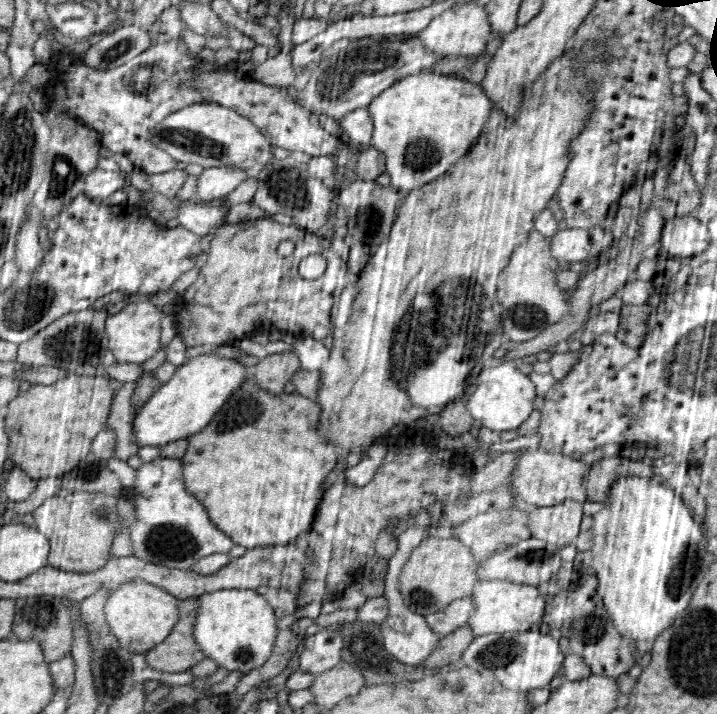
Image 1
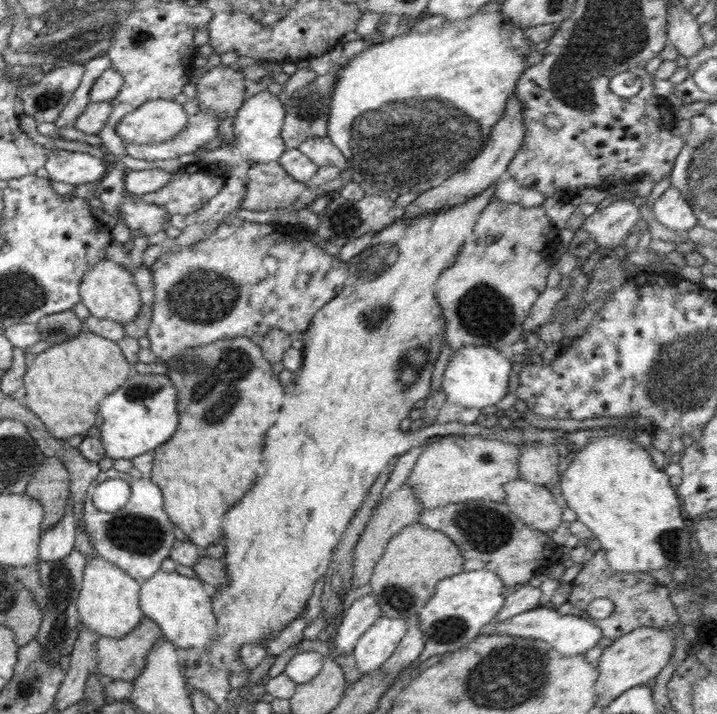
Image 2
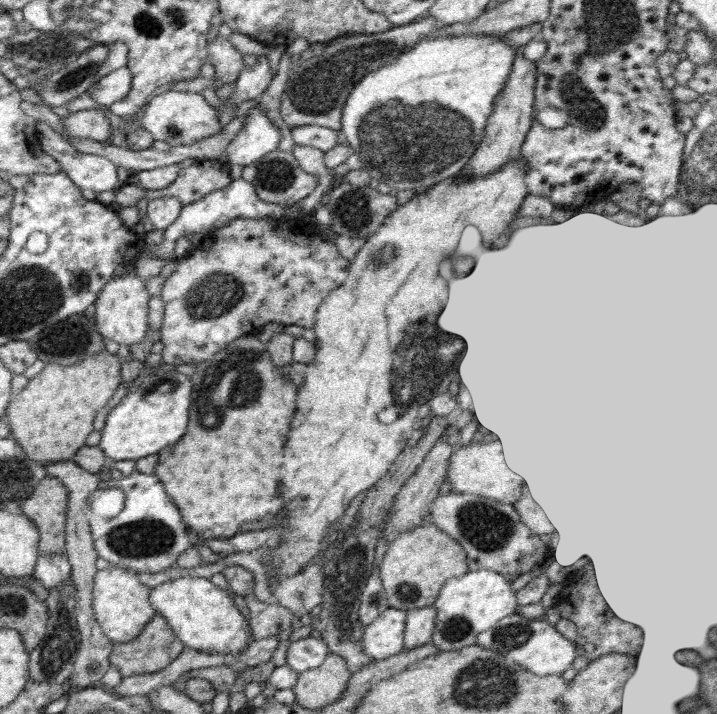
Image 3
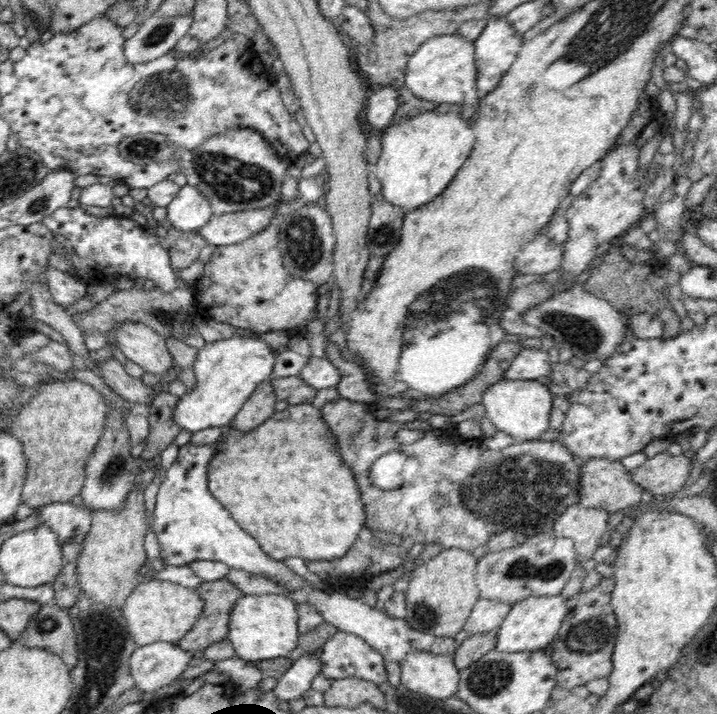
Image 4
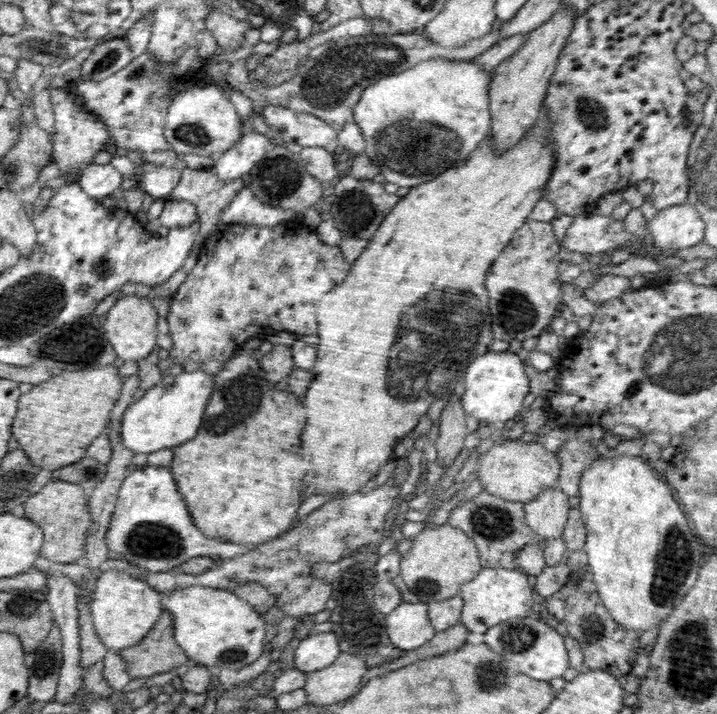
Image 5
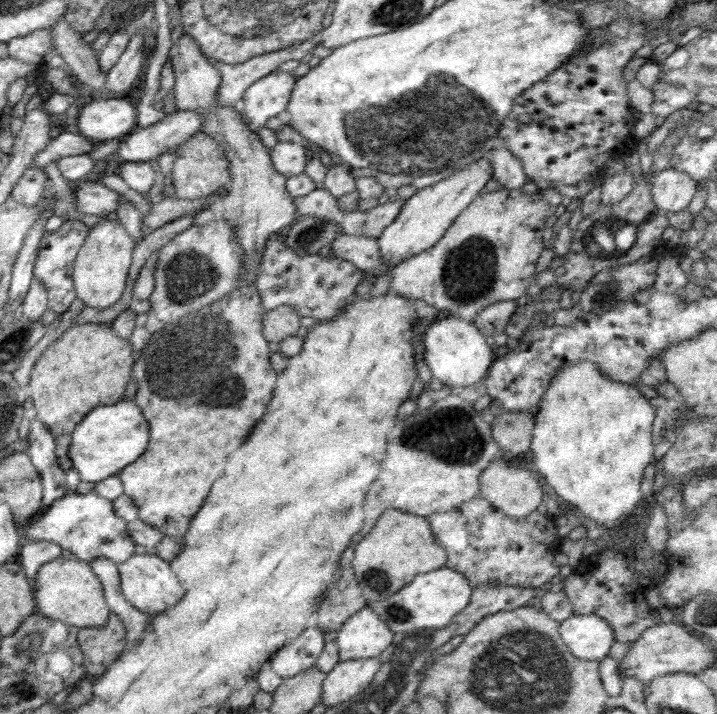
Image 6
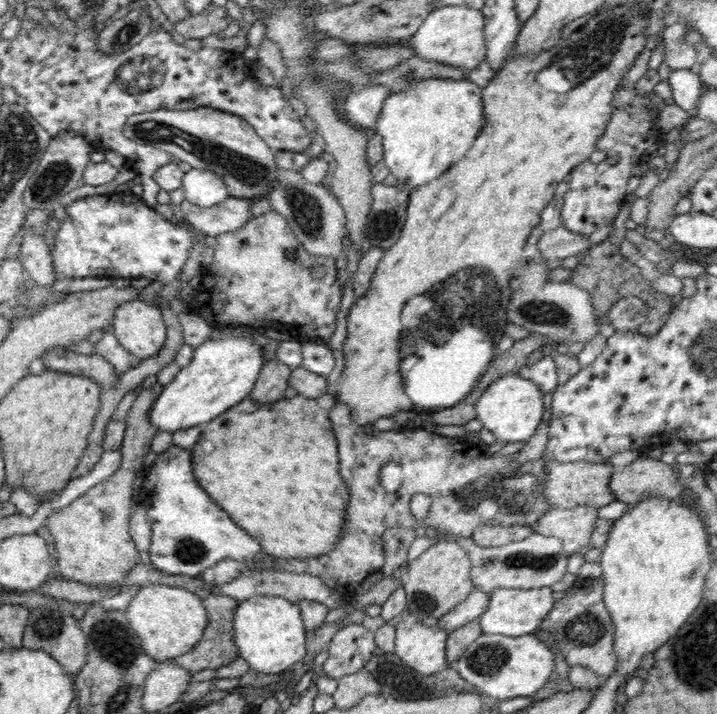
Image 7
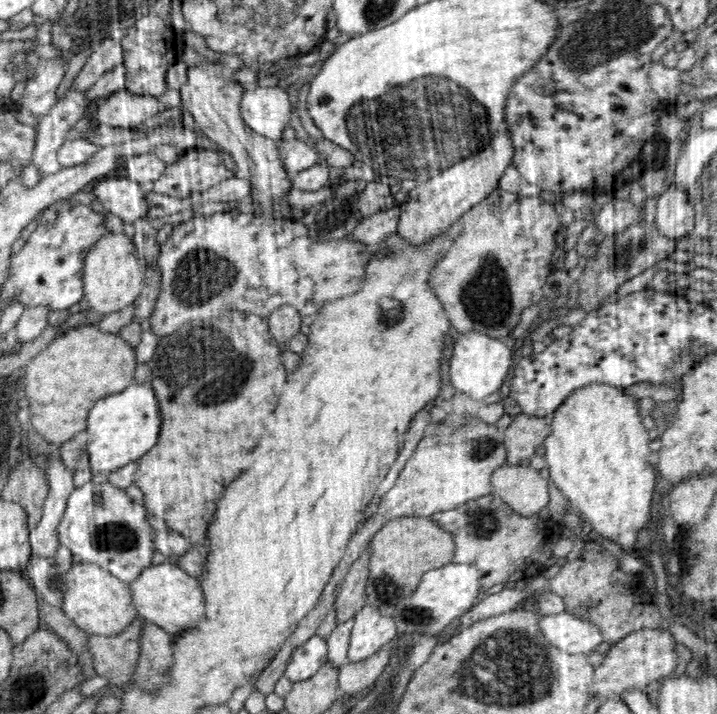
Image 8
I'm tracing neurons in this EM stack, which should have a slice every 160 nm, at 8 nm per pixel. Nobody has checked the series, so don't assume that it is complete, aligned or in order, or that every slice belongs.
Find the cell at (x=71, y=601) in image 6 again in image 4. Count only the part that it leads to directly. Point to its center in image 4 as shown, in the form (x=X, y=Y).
(x=159, y=611)

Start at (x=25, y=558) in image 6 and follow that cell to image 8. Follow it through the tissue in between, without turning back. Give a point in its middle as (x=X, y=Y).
(x=47, y=577)

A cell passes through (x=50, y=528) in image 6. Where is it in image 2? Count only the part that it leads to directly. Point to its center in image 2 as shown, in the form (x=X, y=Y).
(x=138, y=539)

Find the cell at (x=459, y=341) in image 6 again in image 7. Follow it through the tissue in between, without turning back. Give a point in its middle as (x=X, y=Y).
(x=511, y=407)

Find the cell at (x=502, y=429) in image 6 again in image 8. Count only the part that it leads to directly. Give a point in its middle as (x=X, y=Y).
(x=525, y=436)

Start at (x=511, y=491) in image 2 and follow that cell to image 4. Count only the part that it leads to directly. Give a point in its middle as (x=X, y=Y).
(x=586, y=527)

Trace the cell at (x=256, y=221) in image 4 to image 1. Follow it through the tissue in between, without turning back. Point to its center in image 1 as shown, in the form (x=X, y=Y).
(x=199, y=217)

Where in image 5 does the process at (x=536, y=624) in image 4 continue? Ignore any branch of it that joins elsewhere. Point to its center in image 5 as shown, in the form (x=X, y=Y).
(x=497, y=594)

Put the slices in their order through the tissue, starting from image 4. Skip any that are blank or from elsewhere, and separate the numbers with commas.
4, 7, 1, 5, 3, 2, 8, 6

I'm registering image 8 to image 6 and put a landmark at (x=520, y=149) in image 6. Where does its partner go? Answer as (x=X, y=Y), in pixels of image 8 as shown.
(x=522, y=146)

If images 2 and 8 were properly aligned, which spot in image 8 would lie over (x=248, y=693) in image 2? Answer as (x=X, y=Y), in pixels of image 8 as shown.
(x=255, y=693)

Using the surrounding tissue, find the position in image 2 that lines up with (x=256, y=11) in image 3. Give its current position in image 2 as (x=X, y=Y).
(x=254, y=21)

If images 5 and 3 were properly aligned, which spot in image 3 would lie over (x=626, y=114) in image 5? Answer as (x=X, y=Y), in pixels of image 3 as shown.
(x=619, y=120)

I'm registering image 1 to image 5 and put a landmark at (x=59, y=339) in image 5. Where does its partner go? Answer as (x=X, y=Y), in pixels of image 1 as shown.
(x=54, y=336)

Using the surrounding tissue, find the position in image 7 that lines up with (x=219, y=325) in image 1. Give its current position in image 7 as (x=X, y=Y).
(x=221, y=321)

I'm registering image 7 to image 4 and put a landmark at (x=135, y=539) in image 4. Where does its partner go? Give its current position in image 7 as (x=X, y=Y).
(x=134, y=544)

